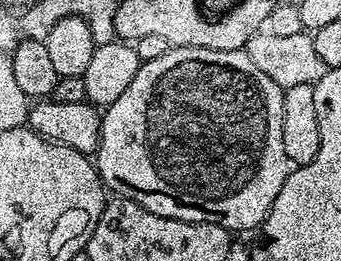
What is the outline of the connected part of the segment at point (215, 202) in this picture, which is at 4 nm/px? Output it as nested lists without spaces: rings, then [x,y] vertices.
[[[170,47],[163,53],[163,57],[155,57],[155,61],[141,63],[137,67],[135,77],[131,77],[131,85],[127,85],[127,90],[120,95],[119,101],[104,108],[101,116],[101,140],[95,152],[95,166],[101,182],[110,192],[143,205],[143,209],[151,209],[151,213],[159,213],[159,217],[171,217],[192,223],[210,223],[219,225],[231,233],[256,232],[267,217],[271,205],[275,205],[275,197],[279,197],[279,189],[283,189],[283,181],[287,181],[291,170],[289,158],[283,150],[284,96],[282,87],[275,85],[271,77],[266,77],[243,49],[220,51],[198,47]]]

